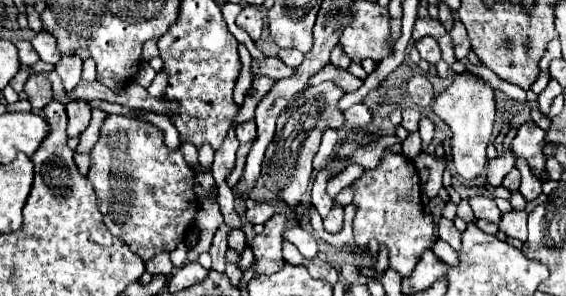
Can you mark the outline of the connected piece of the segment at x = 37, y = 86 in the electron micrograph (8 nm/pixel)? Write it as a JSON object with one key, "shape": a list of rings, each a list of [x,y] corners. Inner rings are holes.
{"shape":[[[31,75],[25,83],[25,93],[27,99],[31,101],[33,109],[43,109],[51,99],[51,83],[45,75]]]}

